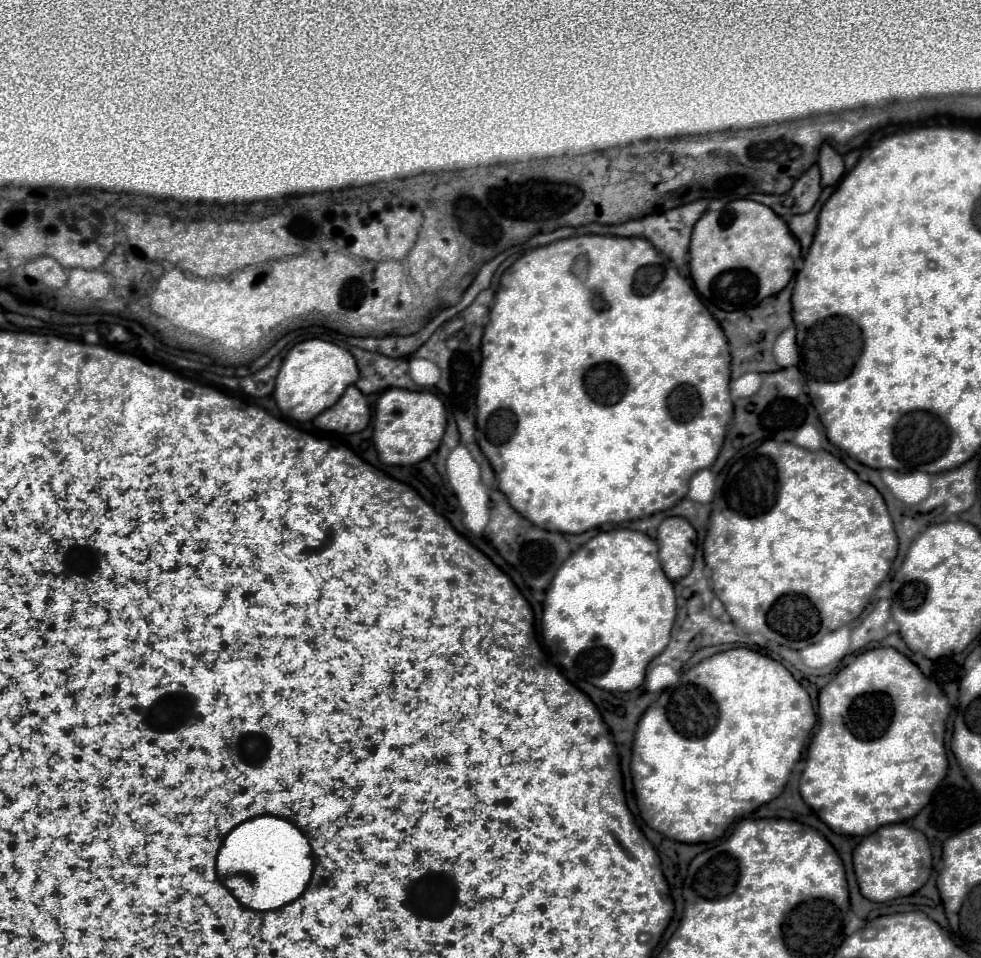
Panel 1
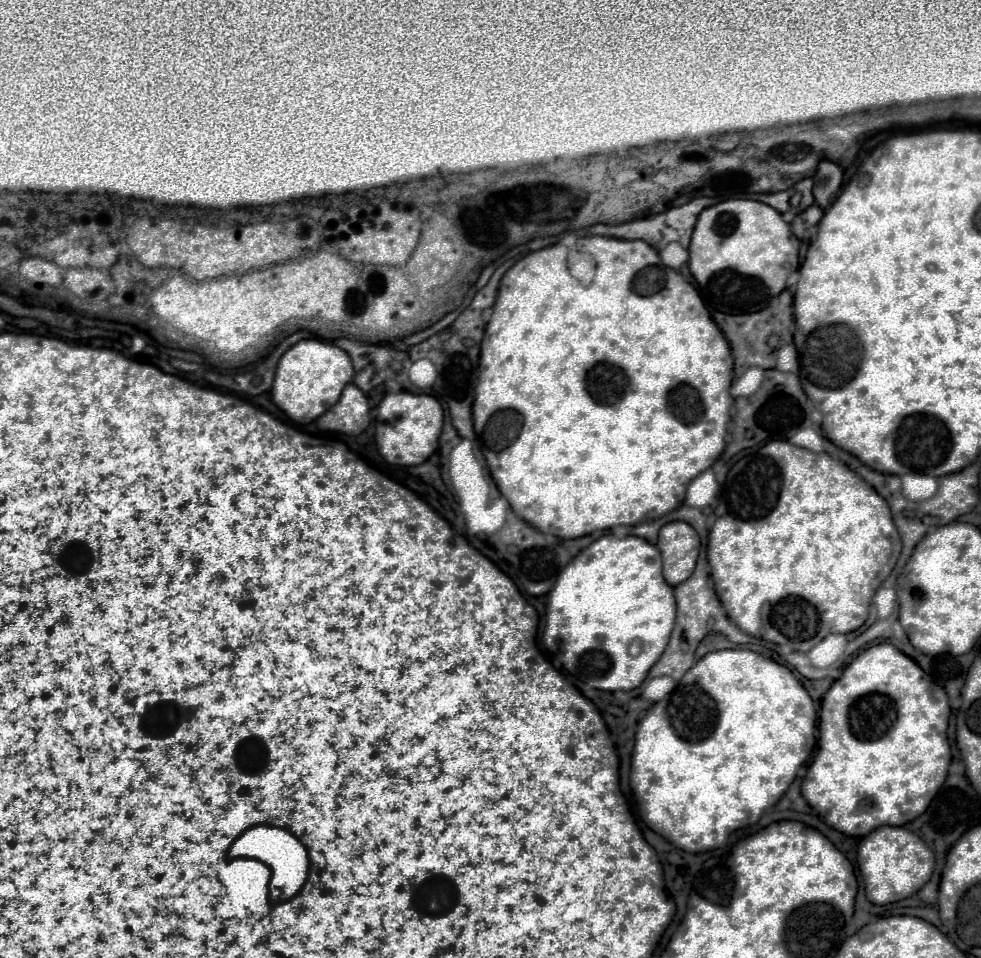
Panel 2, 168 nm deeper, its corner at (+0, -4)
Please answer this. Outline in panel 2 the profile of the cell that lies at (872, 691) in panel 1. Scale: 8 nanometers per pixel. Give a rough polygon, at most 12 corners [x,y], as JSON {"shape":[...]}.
{"shape":[[866,648],[822,698],[802,796],[866,836],[928,808],[950,706]]}

